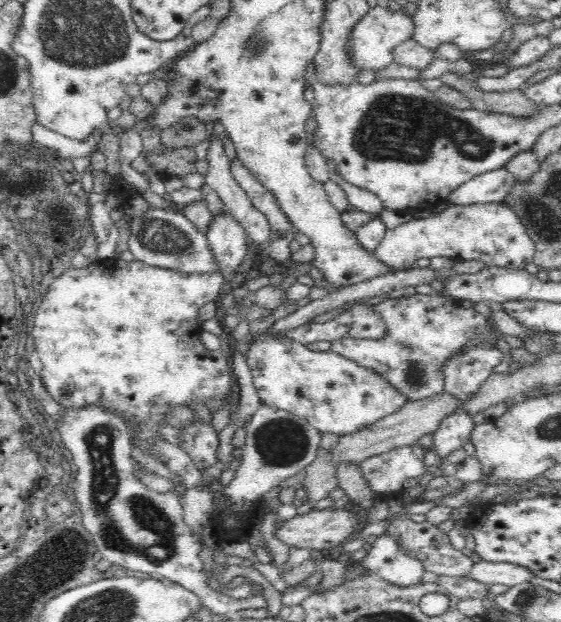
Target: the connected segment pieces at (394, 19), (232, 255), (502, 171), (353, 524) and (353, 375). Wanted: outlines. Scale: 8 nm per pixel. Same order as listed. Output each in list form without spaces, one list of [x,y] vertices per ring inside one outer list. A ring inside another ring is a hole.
[[[376,5],[362,16],[362,20],[352,28],[348,51],[350,59],[360,70],[380,70],[393,62],[392,49],[405,40],[412,39],[414,34],[413,16],[404,13],[404,9],[391,11],[381,5]]]
[[[226,210],[213,215],[206,237],[222,274],[229,279],[247,254],[249,241],[246,229],[240,225],[234,214]]]
[[[498,168],[458,186],[448,200],[452,205],[462,206],[502,202],[516,182],[517,179],[506,168]]]
[[[337,504],[332,508],[323,510],[312,508],[306,514],[296,515],[285,520],[280,527],[274,529],[274,535],[291,547],[324,550],[324,548],[334,548],[344,542],[352,532],[358,530],[360,525],[360,514],[350,512],[344,509],[341,504]]]
[[[267,332],[255,334],[246,359],[253,374],[255,389],[264,405],[287,410],[306,419],[308,424],[321,433],[332,432],[339,436],[352,434],[369,424],[374,424],[382,417],[400,410],[408,402],[407,396],[402,395],[396,387],[390,385],[382,375],[378,375],[378,371],[362,367],[353,360],[331,350],[318,352],[310,350],[287,336],[275,338]]]

